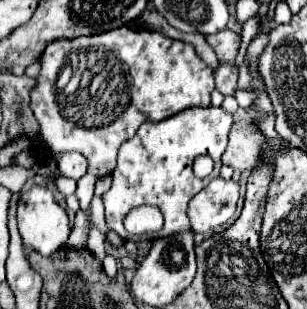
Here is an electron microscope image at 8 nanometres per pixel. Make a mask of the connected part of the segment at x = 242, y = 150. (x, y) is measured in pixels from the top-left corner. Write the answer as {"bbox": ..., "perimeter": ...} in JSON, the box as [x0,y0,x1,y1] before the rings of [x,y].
{"bbox":[224,122,268,170],"perimeter":[[[236,122],[228,134],[228,148],[224,152],[224,164],[234,170],[252,170],[260,160],[260,140],[268,140],[256,132],[254,124]]]}

